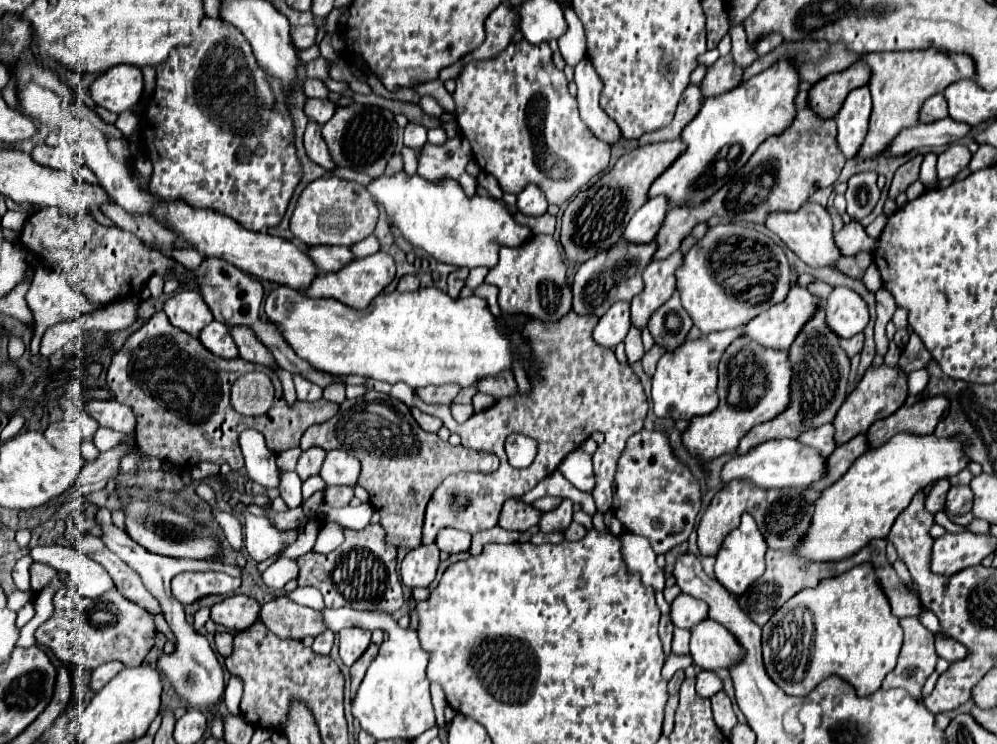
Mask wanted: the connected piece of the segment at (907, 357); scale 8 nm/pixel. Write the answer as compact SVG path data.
M911 334L909 338L909 344L905 346L905 350L901 352L901 358L899 358L899 366L907 372L915 372L915 370L921 370L929 364L931 360L931 354L927 352L927 348L923 346L921 338L917 334Z

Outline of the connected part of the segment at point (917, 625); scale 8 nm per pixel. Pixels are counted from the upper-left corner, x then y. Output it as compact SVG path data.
M901 618L899 624L905 632L905 642L895 670L885 676L881 688L905 688L913 698L919 698L925 680L935 672L935 638L917 618Z

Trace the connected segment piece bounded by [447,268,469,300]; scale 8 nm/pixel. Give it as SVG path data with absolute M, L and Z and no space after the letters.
M457 268L449 278L447 278L447 284L449 284L449 296L451 298L459 298L459 292L461 292L461 288L465 286L465 280L467 280L467 274L469 274L469 270L461 270L461 268Z

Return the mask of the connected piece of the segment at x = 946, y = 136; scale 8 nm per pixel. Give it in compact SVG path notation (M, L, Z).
M951 118L937 120L931 124L915 124L901 130L893 142L883 150L887 158L899 158L921 146L947 146L957 140L963 140L971 132L971 126L963 122L953 122Z

